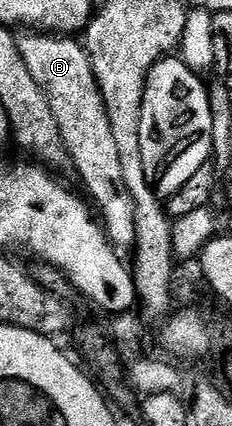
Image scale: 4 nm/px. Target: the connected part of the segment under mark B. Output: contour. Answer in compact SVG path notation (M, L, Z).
M46 31L24 33L27 34L20 36L18 42L25 65L53 107L53 115L59 124L59 133L64 139L70 162L83 179L92 197L90 200L96 205L108 241L116 250L134 250L133 195L129 195L129 187L125 185L121 154L117 152L117 142L113 139L109 111L105 111L105 99L93 75L86 48L67 35L52 35Z

